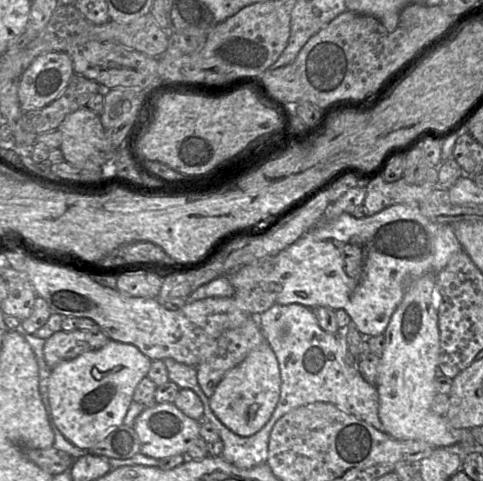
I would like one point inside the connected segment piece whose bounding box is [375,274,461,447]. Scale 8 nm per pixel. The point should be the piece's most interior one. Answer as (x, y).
(405, 383)

